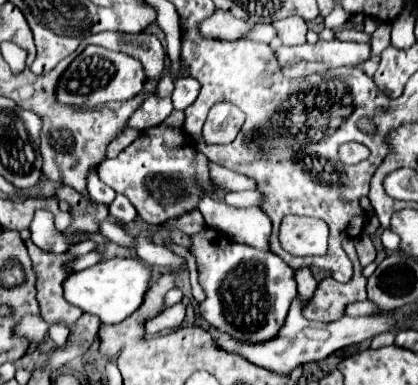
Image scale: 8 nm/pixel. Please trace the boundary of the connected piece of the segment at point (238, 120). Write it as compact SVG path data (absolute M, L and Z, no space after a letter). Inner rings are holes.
M216 102L208 112L208 120L204 124L204 140L206 144L228 144L236 138L244 124L244 112L240 112L230 102Z

